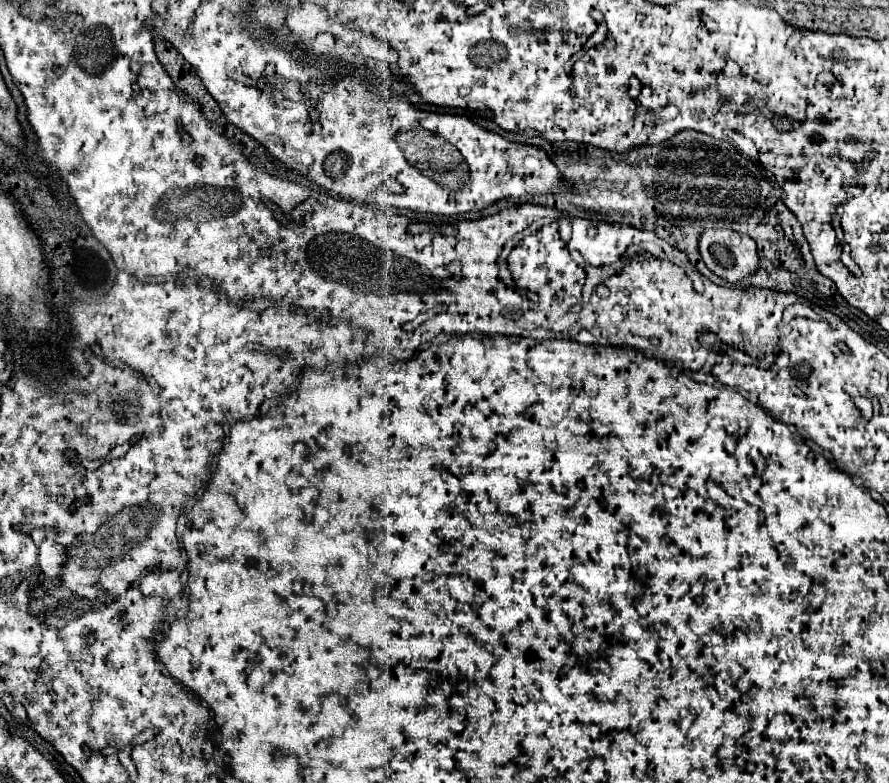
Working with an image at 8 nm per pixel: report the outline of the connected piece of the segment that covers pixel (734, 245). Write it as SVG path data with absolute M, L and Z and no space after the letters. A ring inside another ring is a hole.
M708 230L700 236L704 264L726 282L740 282L758 270L760 254L750 236L732 230Z

